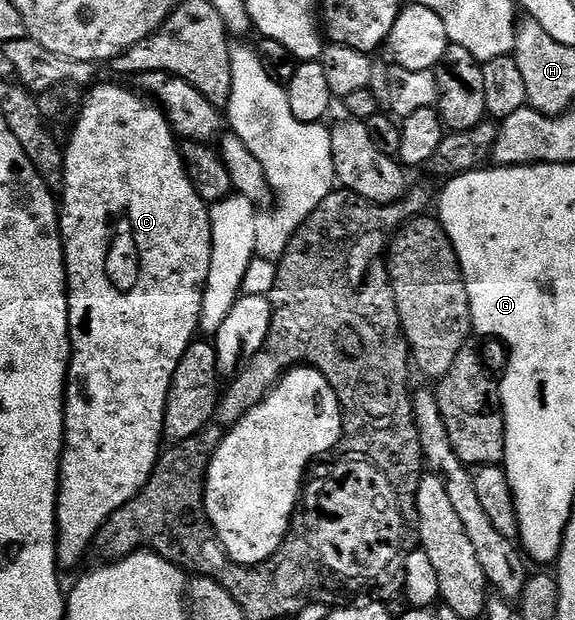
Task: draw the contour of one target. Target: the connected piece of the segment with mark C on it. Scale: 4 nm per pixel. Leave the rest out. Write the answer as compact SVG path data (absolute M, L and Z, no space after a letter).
M94 85L84 95L76 111L75 121L71 126L73 135L69 138L69 147L66 145L63 150L65 180L59 194L59 217L61 243L65 249L65 277L69 284L71 356L69 377L65 383L65 448L61 452L61 479L57 485L57 565L62 571L73 570L84 560L89 546L91 550L96 543L97 533L105 527L105 521L137 497L163 453L165 409L171 380L175 376L175 368L179 368L179 360L183 360L187 352L189 343L198 337L203 292L211 268L213 237L209 219L210 207L191 184L189 174L185 170L185 159L181 157L179 139L173 133L168 119L152 101L146 100L134 90L128 90L125 86Z

